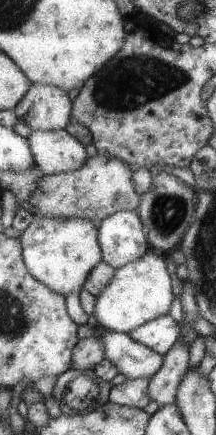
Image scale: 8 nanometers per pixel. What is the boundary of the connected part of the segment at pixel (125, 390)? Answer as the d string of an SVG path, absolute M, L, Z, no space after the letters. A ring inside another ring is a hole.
M129 379L120 385L112 388L110 392L110 401L120 405L129 405L145 410L149 416L152 416L158 409L155 401L152 401L147 394L149 379Z

